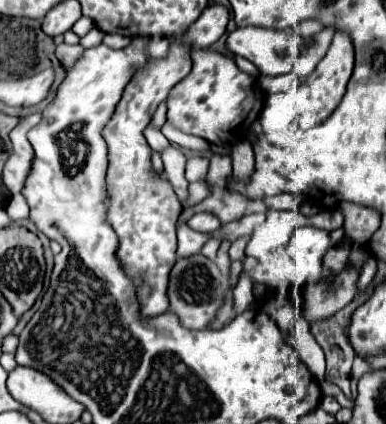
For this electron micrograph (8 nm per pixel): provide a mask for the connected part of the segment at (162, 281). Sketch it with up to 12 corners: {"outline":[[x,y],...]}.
{"outline":[[170,46],[126,86],[102,132],[108,218],[144,316],[170,306],[172,186],[142,130],[192,68]]}

